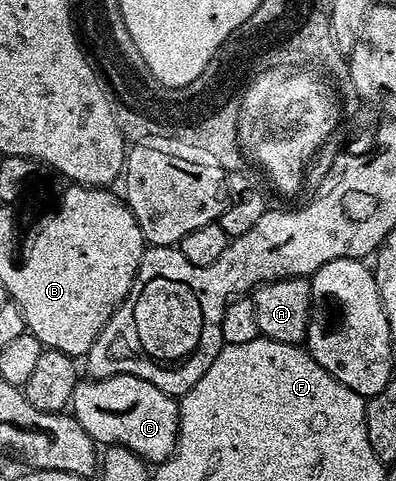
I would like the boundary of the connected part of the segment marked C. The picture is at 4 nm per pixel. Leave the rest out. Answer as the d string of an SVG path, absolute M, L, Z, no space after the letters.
M133 375L85 380L77 382L70 414L97 444L130 449L149 465L165 463L171 457L180 436L180 404L173 396Z

